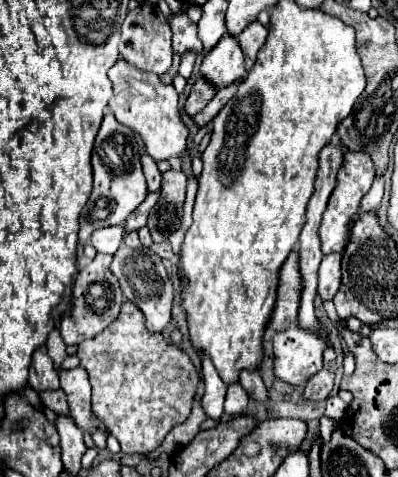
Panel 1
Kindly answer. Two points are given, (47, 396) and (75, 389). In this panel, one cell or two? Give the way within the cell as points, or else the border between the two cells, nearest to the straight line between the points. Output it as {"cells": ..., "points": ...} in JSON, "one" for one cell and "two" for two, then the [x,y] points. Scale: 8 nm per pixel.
{"cells":"two","points":[[59,387],[65,392],[65,397],[67,397],[70,415]]}

